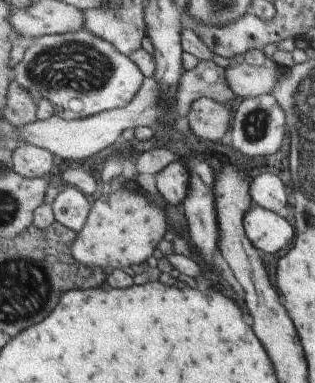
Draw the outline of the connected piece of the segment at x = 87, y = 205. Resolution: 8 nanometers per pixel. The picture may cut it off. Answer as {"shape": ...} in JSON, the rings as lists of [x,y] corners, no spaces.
{"shape":[[[66,187],[53,201],[56,221],[80,232],[90,217],[93,199],[78,187]]]}

